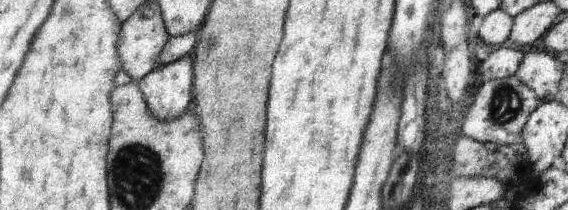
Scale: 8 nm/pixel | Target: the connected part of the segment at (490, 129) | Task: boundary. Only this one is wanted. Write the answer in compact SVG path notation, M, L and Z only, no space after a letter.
M516 76L505 79L485 81L479 86L477 95L472 100L467 118L463 122L463 134L481 144L512 145L522 142L522 130L531 114L538 106L540 100L521 80Z

